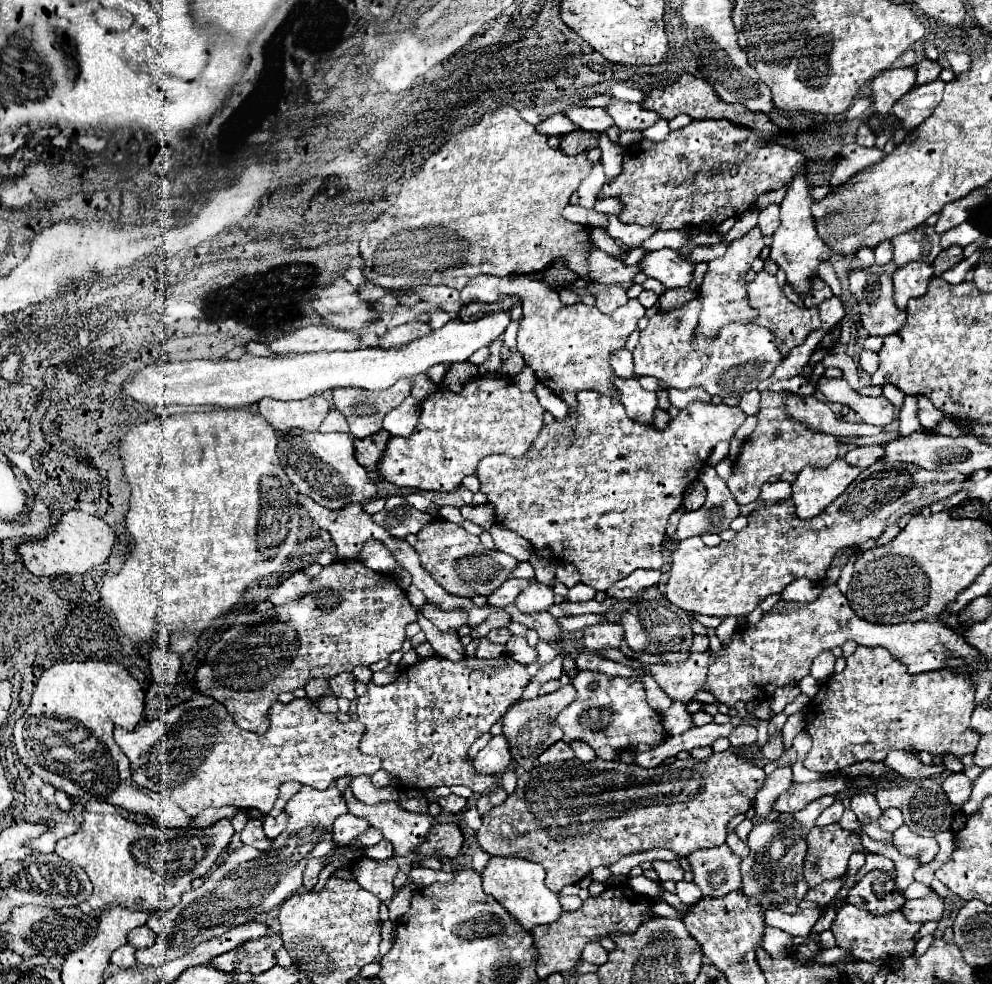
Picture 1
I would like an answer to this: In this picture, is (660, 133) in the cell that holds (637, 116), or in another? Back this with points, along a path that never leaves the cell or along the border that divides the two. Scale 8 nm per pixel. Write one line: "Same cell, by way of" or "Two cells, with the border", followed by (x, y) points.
Two cells, with the border (640, 132), (645, 131), (646, 129), (648, 129), (648, 127), (654, 126), (661, 118)

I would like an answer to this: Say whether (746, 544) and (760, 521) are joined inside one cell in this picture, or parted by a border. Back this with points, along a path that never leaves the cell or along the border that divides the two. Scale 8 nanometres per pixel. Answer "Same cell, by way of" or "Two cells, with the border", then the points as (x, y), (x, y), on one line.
Same cell, by way of (752, 539)

